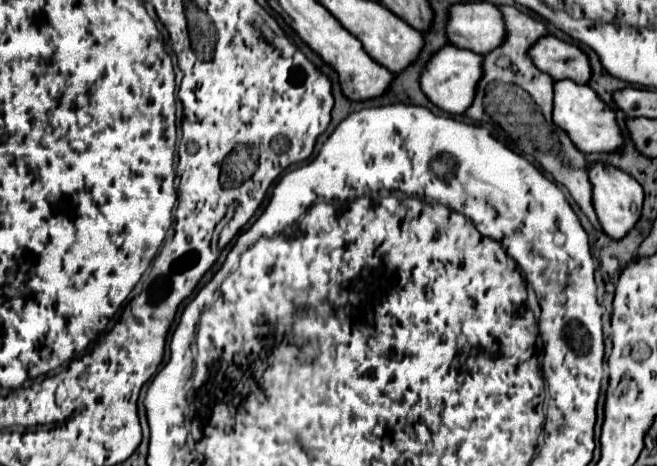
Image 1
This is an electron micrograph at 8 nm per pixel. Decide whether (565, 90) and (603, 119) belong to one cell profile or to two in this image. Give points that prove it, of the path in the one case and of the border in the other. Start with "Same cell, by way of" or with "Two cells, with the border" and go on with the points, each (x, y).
Same cell, by way of (581, 111)

